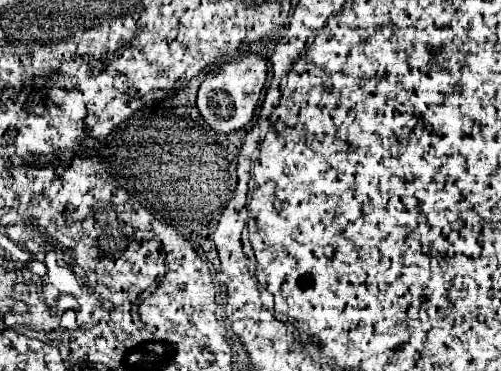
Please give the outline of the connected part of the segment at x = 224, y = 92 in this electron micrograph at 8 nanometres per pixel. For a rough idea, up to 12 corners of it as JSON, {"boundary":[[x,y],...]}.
{"boundary":[[254,54],[220,62],[196,106],[218,134],[246,126],[268,68]]}

